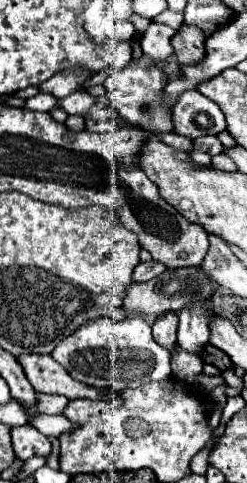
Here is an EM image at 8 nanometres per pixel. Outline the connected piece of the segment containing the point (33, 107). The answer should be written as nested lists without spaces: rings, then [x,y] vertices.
[[[37,93],[35,97],[25,101],[23,109],[29,109],[29,111],[51,111],[51,109],[55,109],[55,105],[57,105],[57,99],[53,95]]]

